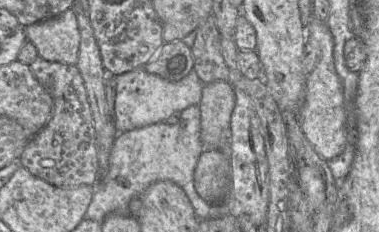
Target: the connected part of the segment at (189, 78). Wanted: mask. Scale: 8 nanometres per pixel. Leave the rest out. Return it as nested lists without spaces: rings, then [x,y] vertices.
[[[144,67],[115,76],[115,81],[114,126],[118,133],[166,121],[173,113],[198,105],[204,86],[194,69],[178,82],[171,82],[148,73]]]

